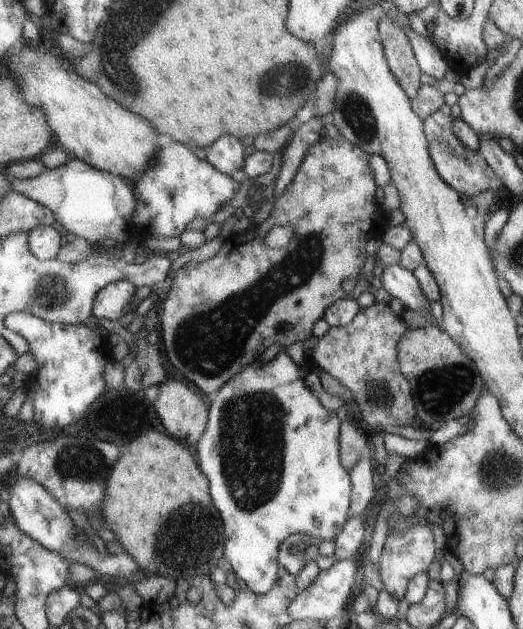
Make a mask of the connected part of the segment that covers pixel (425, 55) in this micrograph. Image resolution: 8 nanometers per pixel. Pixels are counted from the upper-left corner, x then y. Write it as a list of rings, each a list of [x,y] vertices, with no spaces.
[[[412,30],[408,31],[406,36],[421,73],[436,80],[441,79],[441,75],[447,71],[449,64],[446,59],[443,59],[442,53],[433,45],[431,39]]]

